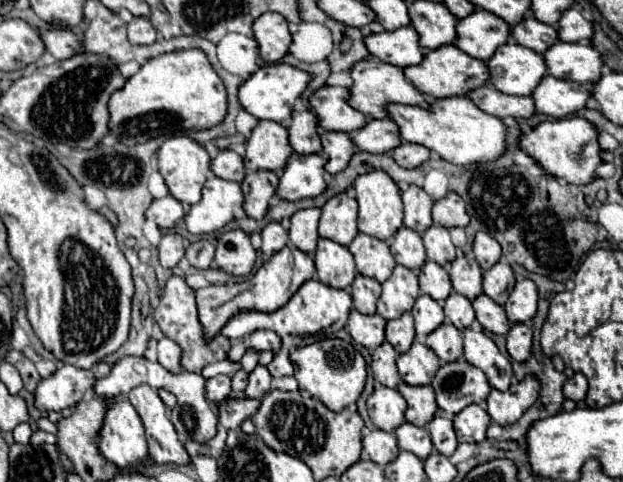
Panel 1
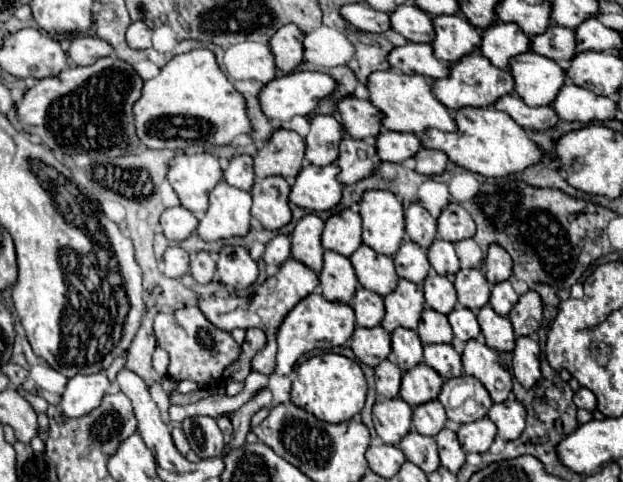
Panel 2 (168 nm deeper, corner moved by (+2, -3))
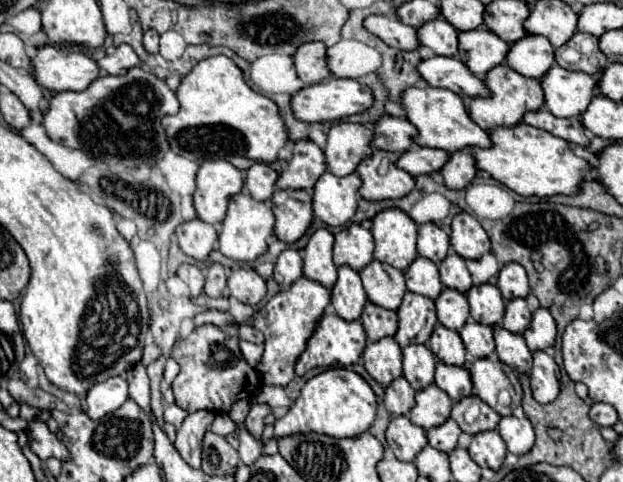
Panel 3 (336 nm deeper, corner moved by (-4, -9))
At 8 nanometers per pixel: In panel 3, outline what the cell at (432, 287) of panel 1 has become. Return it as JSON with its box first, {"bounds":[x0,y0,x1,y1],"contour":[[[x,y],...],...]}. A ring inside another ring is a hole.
{"bounds":[436,288,470,332],"contour":[[[444,288],[442,294],[436,300],[436,314],[438,314],[438,322],[442,326],[458,332],[466,324],[466,320],[470,316],[466,296],[460,294],[458,290]]]}

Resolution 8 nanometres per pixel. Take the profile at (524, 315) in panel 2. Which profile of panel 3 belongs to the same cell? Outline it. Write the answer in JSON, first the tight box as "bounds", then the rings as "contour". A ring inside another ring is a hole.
{"bounds":[524,308,556,352],"contour":[[[540,308],[540,310],[534,312],[532,324],[524,332],[524,338],[526,338],[526,344],[532,352],[546,350],[546,348],[554,346],[554,342],[556,342],[556,322],[546,308]]]}

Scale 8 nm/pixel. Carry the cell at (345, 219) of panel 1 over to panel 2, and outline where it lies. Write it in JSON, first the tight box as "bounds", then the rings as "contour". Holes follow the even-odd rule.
{"bounds":[322,208,362,256],"contour":[[[346,208],[338,214],[332,214],[326,220],[322,232],[322,246],[326,250],[334,250],[342,256],[352,256],[356,248],[362,244],[362,220],[360,214],[352,208]]]}

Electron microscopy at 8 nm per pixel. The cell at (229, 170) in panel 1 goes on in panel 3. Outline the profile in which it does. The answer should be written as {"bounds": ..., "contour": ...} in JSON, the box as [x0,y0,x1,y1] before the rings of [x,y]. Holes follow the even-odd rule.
{"bounds":[244,162,278,200],"contour":[[[256,162],[248,174],[246,174],[246,184],[244,188],[250,192],[250,196],[254,200],[270,200],[272,194],[274,194],[274,186],[276,186],[276,180],[278,180],[278,172],[274,168],[270,168],[268,164],[262,164],[262,162]]]}

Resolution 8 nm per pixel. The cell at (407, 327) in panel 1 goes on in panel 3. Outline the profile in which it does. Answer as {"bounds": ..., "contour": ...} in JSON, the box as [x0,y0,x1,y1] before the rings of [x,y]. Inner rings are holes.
{"bounds":[404,346,436,390],"contour":[[[406,346],[404,354],[404,378],[414,390],[424,390],[434,382],[436,358],[426,346]]]}

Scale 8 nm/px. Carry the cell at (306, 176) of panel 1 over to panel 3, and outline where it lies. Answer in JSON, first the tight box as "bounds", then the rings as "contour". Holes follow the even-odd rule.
{"bounds":[314,172,362,226],"contour":[[[324,172],[314,186],[314,216],[328,226],[344,226],[358,208],[358,188],[362,180],[358,174],[344,178]]]}

